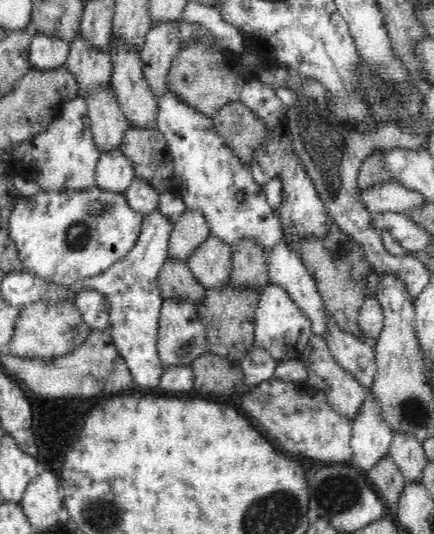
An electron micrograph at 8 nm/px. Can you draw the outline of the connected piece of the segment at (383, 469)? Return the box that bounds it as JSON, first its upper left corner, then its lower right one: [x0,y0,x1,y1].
[365,455,406,516]

